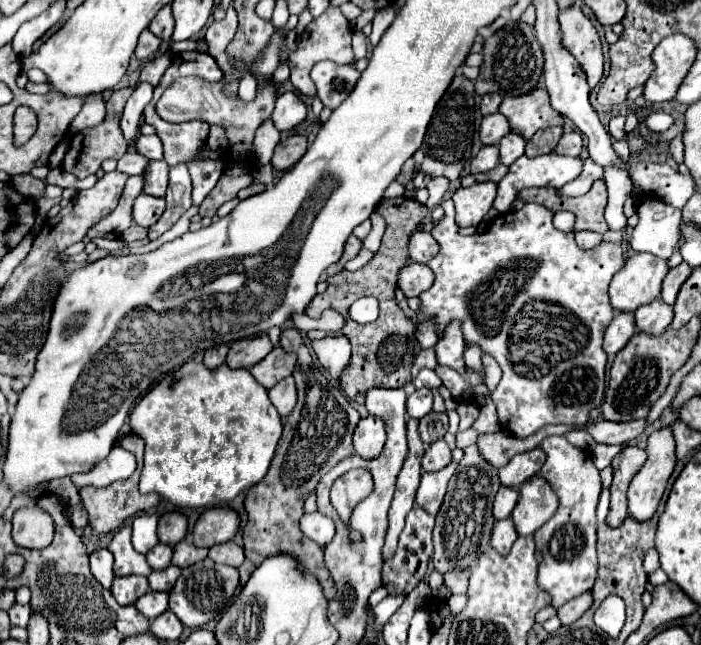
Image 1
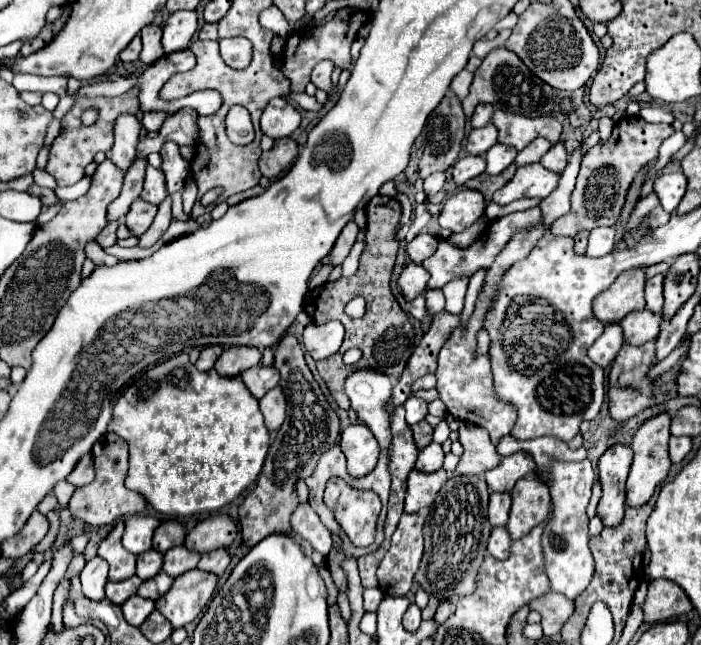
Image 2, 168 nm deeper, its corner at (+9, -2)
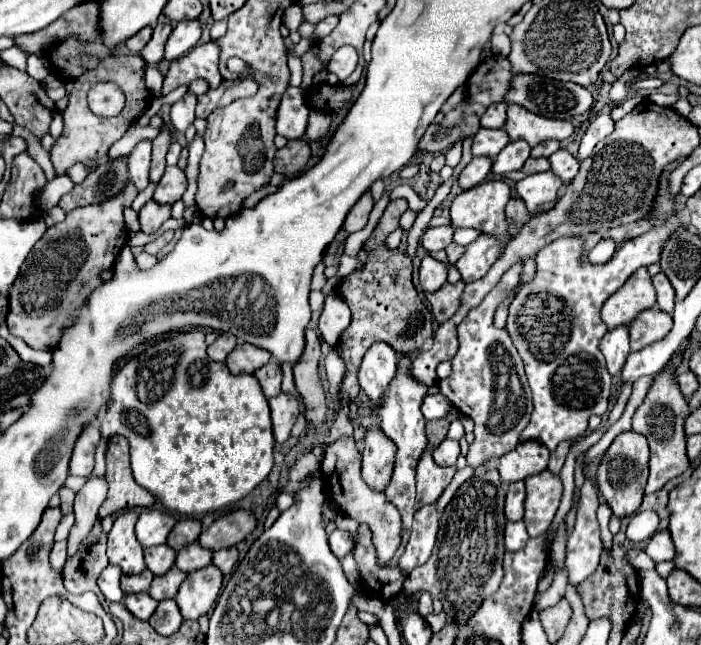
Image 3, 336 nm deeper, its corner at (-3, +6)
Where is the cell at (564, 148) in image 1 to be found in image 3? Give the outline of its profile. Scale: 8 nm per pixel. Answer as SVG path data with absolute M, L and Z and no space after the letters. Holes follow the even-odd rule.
M564 148L554 152L548 160L552 164L552 172L556 172L562 178L562 182L568 182L568 180L572 180L578 174L578 168L580 168L578 160Z

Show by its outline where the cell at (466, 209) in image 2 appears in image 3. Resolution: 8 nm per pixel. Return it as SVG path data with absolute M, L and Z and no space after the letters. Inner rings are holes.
M486 180L470 190L458 194L450 206L450 218L454 228L476 228L484 234L492 234L504 246L508 242L508 224L506 224L506 204L510 200L510 186L504 180Z

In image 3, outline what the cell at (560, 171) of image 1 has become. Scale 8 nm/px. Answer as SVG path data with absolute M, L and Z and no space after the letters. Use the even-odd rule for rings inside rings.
M552 170L532 174L532 176L516 182L516 194L520 198L524 198L530 212L536 210L536 206L540 206L540 204L556 200L560 188L562 188L562 182L560 182L560 178L556 178L556 174L552 174Z

